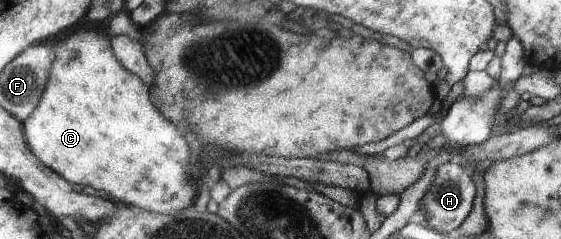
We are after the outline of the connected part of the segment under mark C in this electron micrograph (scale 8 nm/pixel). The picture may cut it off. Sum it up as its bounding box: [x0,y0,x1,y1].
[23,29,199,215]

